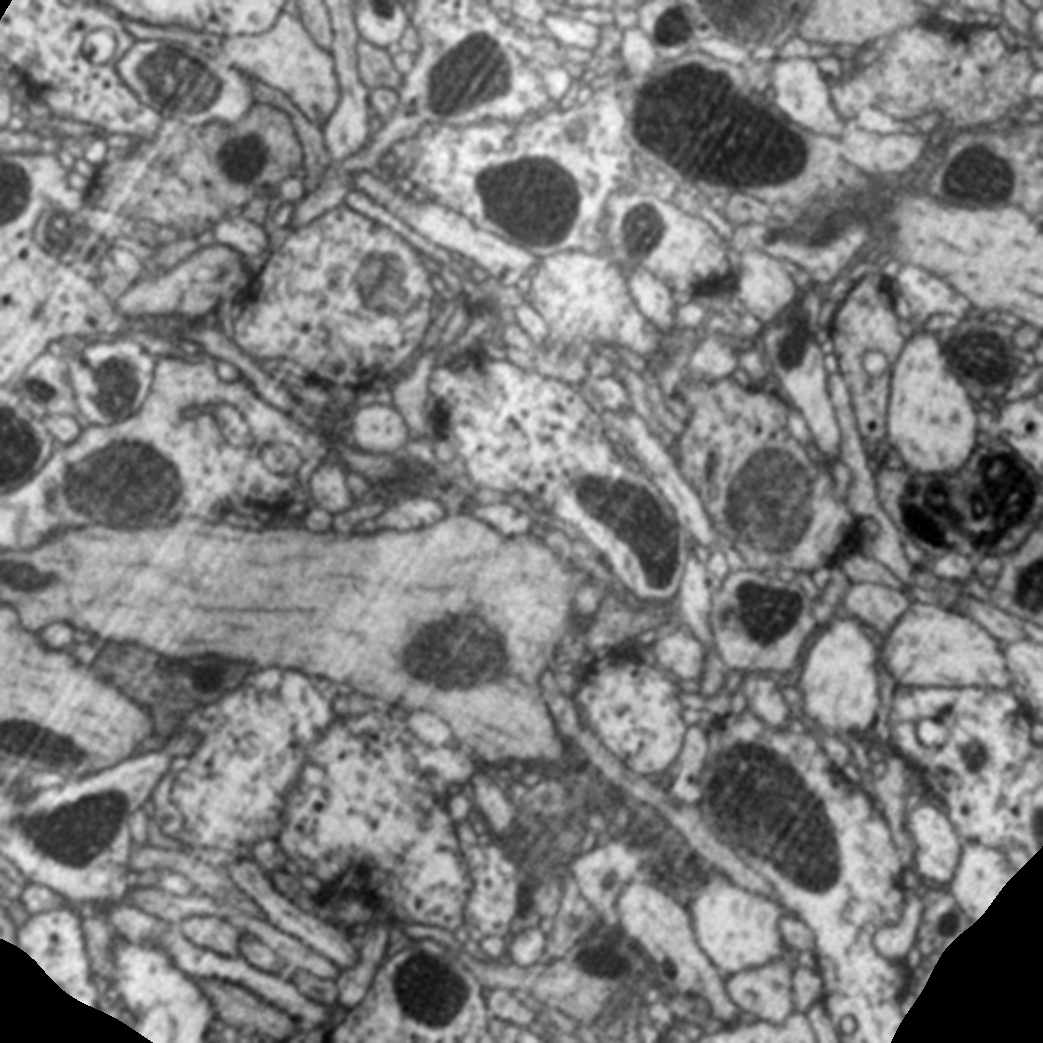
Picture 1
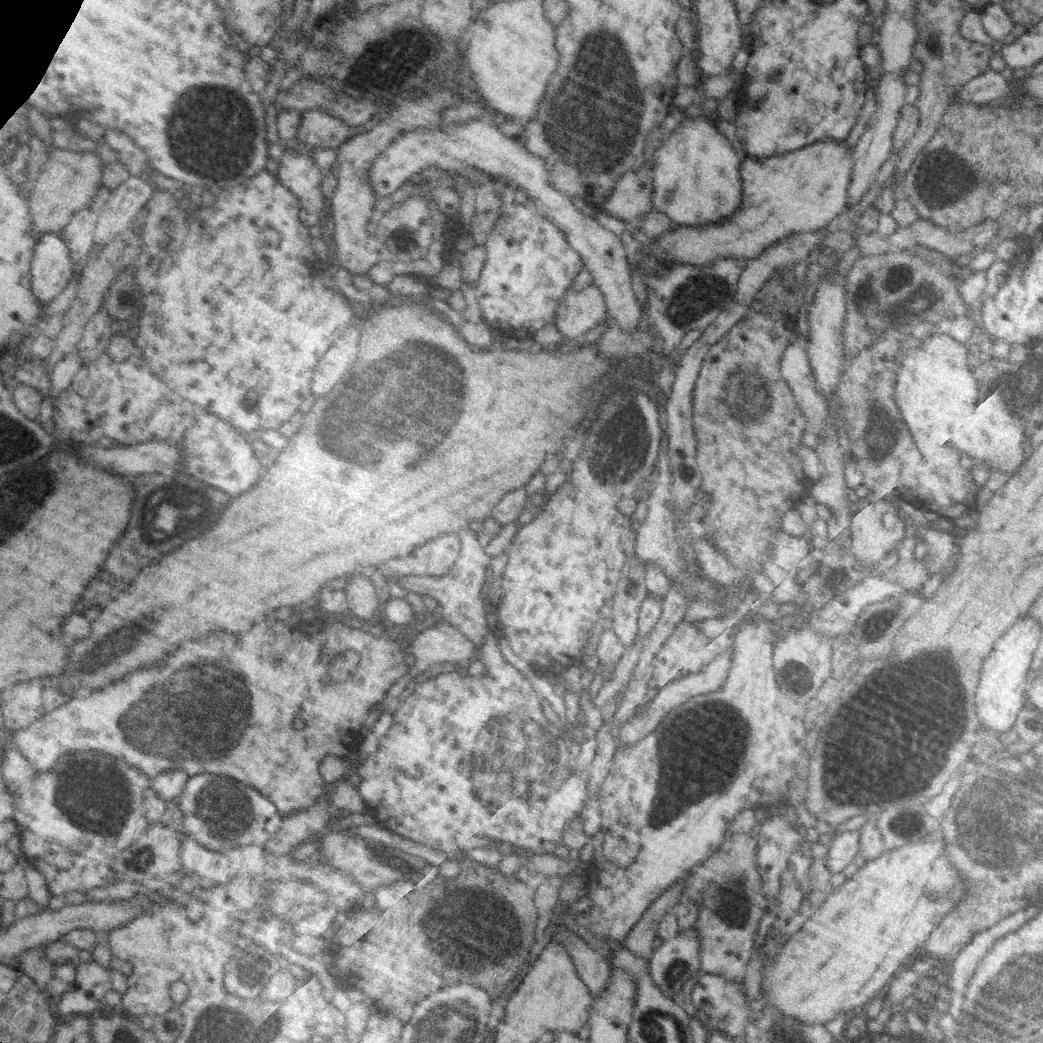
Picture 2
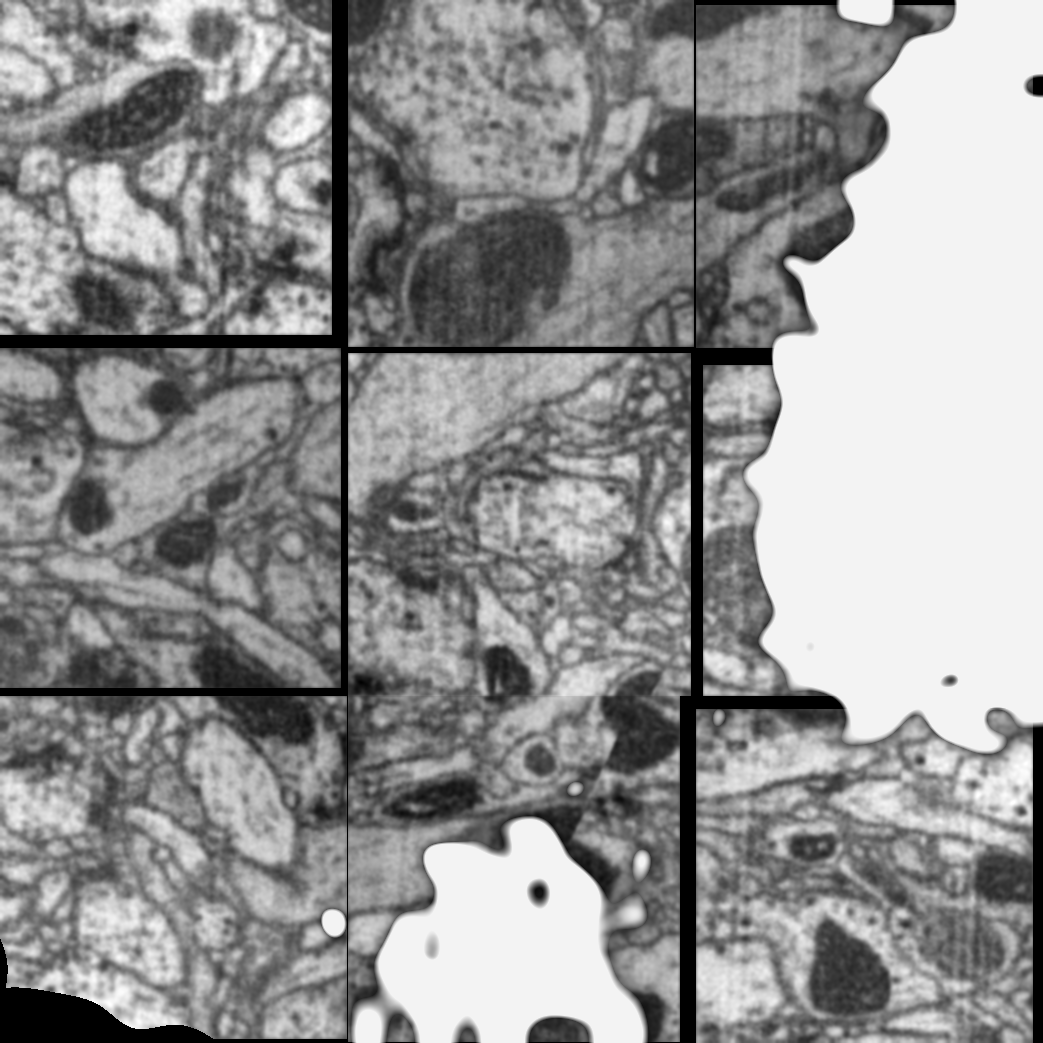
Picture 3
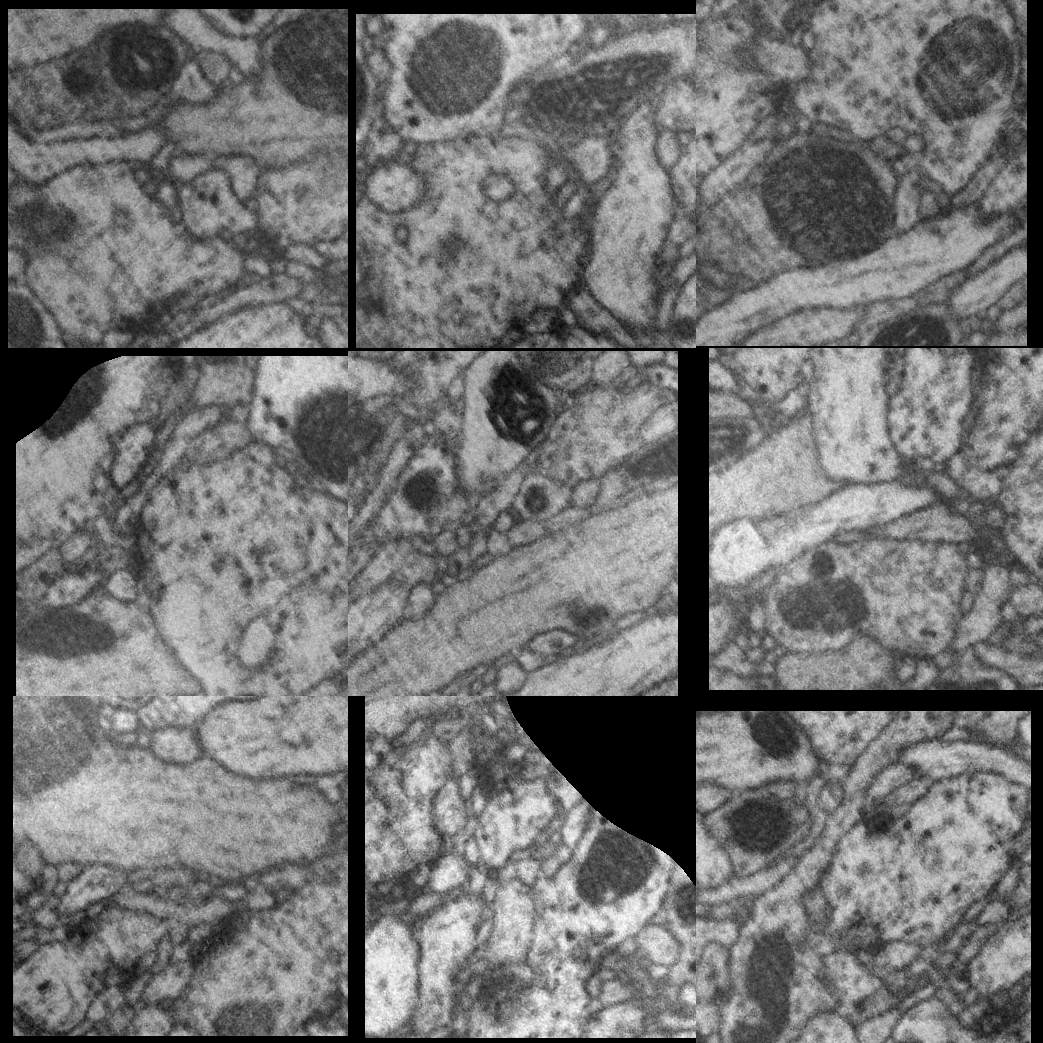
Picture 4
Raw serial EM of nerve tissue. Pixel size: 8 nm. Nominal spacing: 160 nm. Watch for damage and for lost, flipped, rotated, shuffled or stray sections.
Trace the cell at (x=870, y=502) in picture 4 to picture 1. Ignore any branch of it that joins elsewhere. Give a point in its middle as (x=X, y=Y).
(x=801, y=92)

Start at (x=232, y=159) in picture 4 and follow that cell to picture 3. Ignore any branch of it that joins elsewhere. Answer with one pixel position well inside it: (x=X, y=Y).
(x=656, y=329)

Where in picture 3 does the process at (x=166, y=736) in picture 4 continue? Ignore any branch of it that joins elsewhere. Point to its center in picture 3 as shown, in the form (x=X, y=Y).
(x=324, y=385)

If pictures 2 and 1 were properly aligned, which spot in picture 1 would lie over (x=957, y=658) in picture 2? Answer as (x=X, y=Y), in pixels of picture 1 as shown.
(x=797, y=156)

